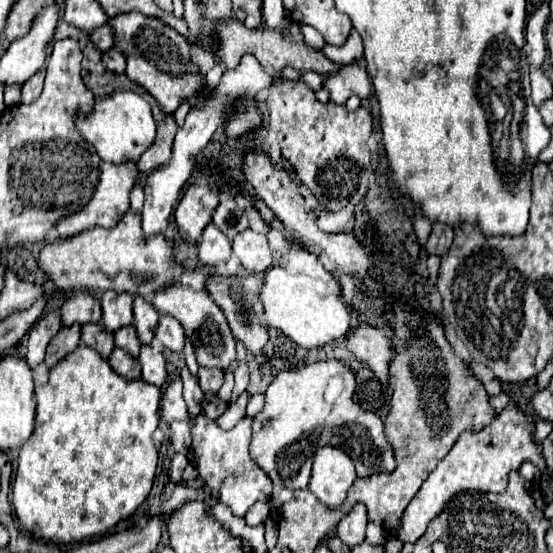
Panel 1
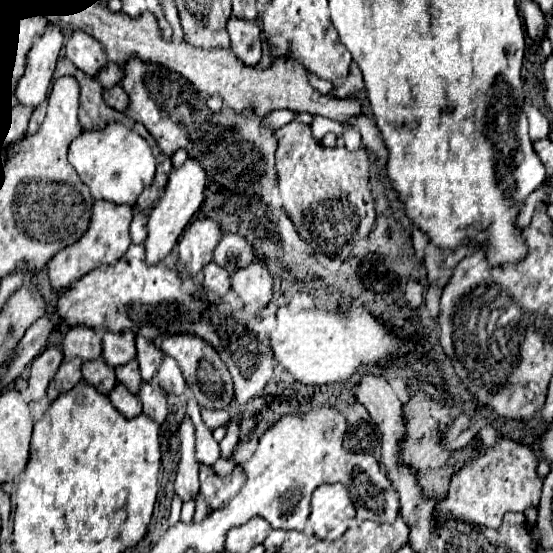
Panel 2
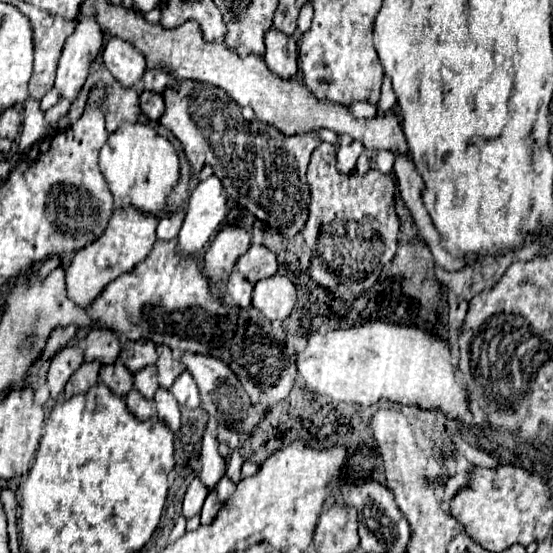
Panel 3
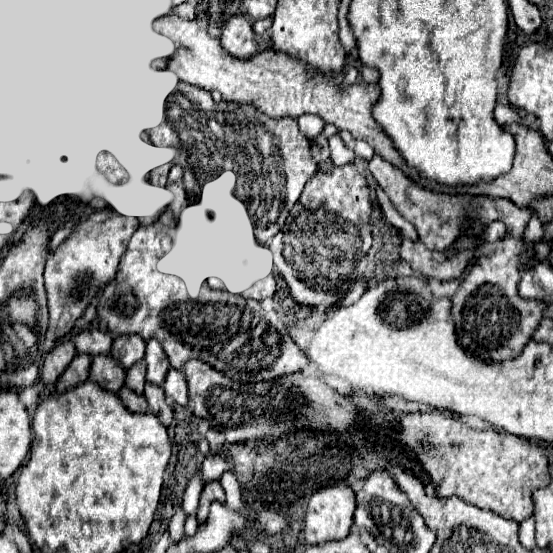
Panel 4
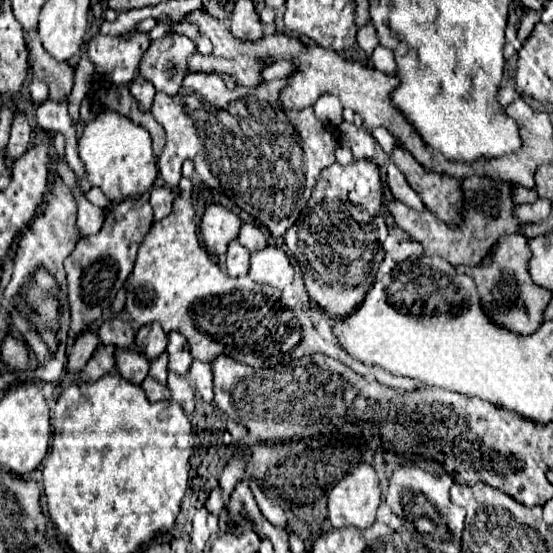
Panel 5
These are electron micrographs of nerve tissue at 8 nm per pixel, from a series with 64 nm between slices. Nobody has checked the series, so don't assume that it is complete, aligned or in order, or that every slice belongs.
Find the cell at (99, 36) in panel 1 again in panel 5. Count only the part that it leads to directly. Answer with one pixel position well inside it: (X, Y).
(164, 63)

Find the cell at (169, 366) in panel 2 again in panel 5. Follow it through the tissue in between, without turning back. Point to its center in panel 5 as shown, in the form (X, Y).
(201, 371)

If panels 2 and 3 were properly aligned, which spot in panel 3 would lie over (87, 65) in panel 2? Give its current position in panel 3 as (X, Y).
(123, 69)

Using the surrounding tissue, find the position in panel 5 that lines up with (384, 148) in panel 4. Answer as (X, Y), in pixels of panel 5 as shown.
(398, 131)

